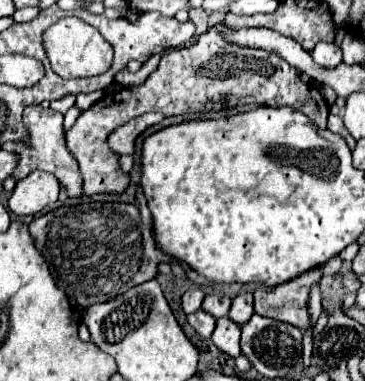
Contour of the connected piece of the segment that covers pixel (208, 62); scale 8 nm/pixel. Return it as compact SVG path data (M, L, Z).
M209 28L197 38L195 44L181 50L163 54L159 68L137 88L117 88L115 92L105 92L105 96L93 104L89 110L81 112L73 128L65 134L69 152L75 156L81 176L83 192L123 192L127 188L129 176L119 168L117 154L107 146L107 136L131 118L145 112L163 112L165 116L175 114L195 114L211 104L211 116L227 116L233 106L241 104L263 104L263 106L291 106L307 114L319 128L327 126L329 104L321 92L299 80L299 72L291 68L283 58L265 50L239 48L225 42L215 28Z

